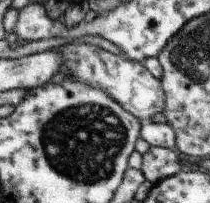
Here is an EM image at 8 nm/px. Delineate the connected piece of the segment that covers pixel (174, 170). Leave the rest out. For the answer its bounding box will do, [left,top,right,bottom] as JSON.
[141,146,183,184]

